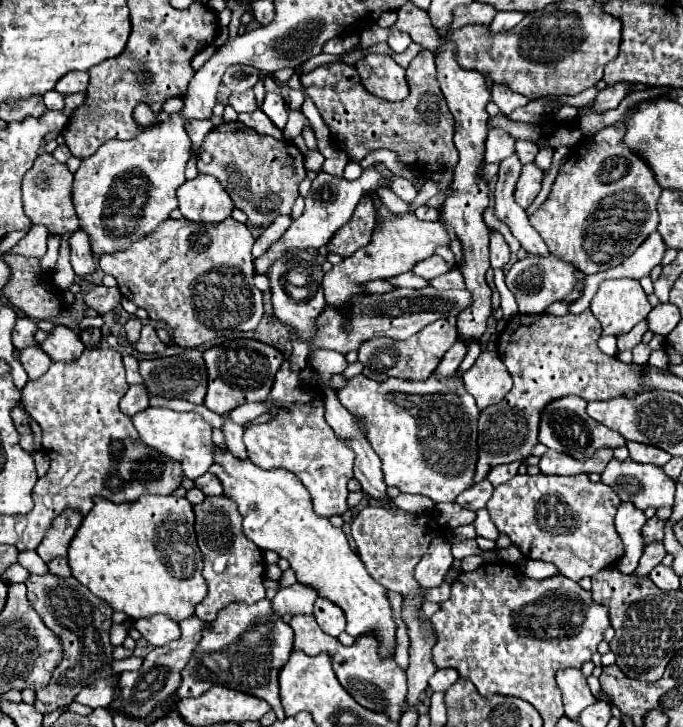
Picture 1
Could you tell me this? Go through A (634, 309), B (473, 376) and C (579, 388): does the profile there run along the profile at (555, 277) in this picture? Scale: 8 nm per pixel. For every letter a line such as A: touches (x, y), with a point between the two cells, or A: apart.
A: apart
B: apart
C: touches (531, 314)

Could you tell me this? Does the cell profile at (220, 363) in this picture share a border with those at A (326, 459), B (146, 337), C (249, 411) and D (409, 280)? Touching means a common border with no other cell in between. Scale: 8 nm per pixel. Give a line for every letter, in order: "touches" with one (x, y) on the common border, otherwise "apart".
A: touches (274, 380)
B: apart
C: touches (247, 403)
D: apart

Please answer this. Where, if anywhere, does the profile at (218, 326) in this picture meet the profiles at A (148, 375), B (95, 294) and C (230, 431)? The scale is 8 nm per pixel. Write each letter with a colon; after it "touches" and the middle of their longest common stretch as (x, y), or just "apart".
A: touches (192, 348)
B: touches (119, 292)
C: apart

